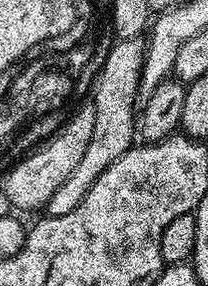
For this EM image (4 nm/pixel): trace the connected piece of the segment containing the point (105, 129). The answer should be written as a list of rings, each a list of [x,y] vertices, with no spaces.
[[[142,37],[121,38],[114,43],[116,46],[103,58],[103,67],[95,78],[95,95],[93,101],[97,112],[97,124],[93,124],[93,137],[85,147],[85,156],[77,168],[73,168],[73,176],[53,192],[53,198],[45,207],[46,217],[65,216],[65,212],[73,212],[81,200],[85,200],[85,192],[93,188],[97,176],[113,164],[125,152],[130,150],[137,138],[137,103],[140,101],[139,81],[141,80],[141,68],[143,67],[143,52],[145,42]]]

